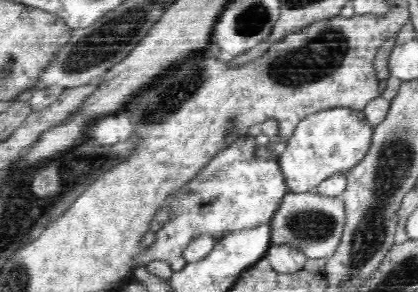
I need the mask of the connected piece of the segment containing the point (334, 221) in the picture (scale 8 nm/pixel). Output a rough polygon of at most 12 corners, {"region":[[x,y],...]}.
{"region":[[288,192],[270,221],[271,246],[329,258],[345,227],[345,203]]}

